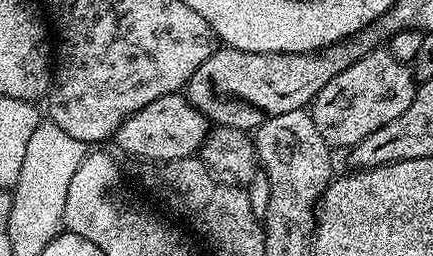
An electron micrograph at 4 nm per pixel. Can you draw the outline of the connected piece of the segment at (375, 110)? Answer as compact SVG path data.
M380 47L345 67L341 75L333 75L311 102L309 112L328 145L350 147L385 127L385 123L393 123L393 119L400 117L405 107L413 103L416 88L410 64L398 61L390 48Z

